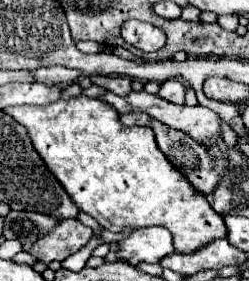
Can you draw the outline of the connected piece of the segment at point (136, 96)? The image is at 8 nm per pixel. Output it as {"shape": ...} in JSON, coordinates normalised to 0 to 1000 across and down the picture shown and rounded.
{"shape":[[[526,324],[518,338],[502,345],[478,345],[478,338],[454,338],[454,331],[414,331],[398,338],[406,359],[454,374],[486,409],[494,402],[526,402],[526,395],[566,395],[566,402],[590,402],[598,416],[695,452],[695,459],[727,459],[743,473],[759,473],[783,502],[807,502],[807,509],[863,509],[863,488],[888,473],[888,452],[880,452],[880,416],[871,402],[855,402],[847,388],[831,381],[807,381],[807,374],[783,374],[783,381],[759,381],[759,374],[695,374],[631,338],[598,338],[590,324]]]}

